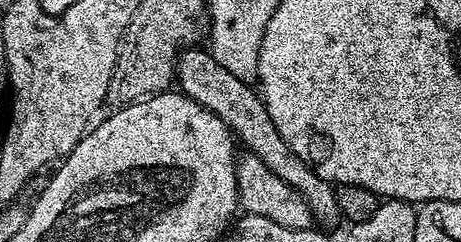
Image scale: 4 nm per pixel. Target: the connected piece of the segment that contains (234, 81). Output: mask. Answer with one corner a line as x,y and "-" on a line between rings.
188,47
182,50
177,58
177,85
181,92
216,113
231,128
238,144
246,152
261,159
261,163
265,163
265,167
269,167
273,175
292,185
305,199
305,203
309,203
311,216
320,226
340,224
336,186
318,177
315,170
288,147
285,139
281,139
277,127
273,127
273,119
269,119
269,111
262,96
252,86
237,79
233,71
225,71
225,67
221,67
221,63
217,63
217,59
213,59
213,55
206,48
199,48

